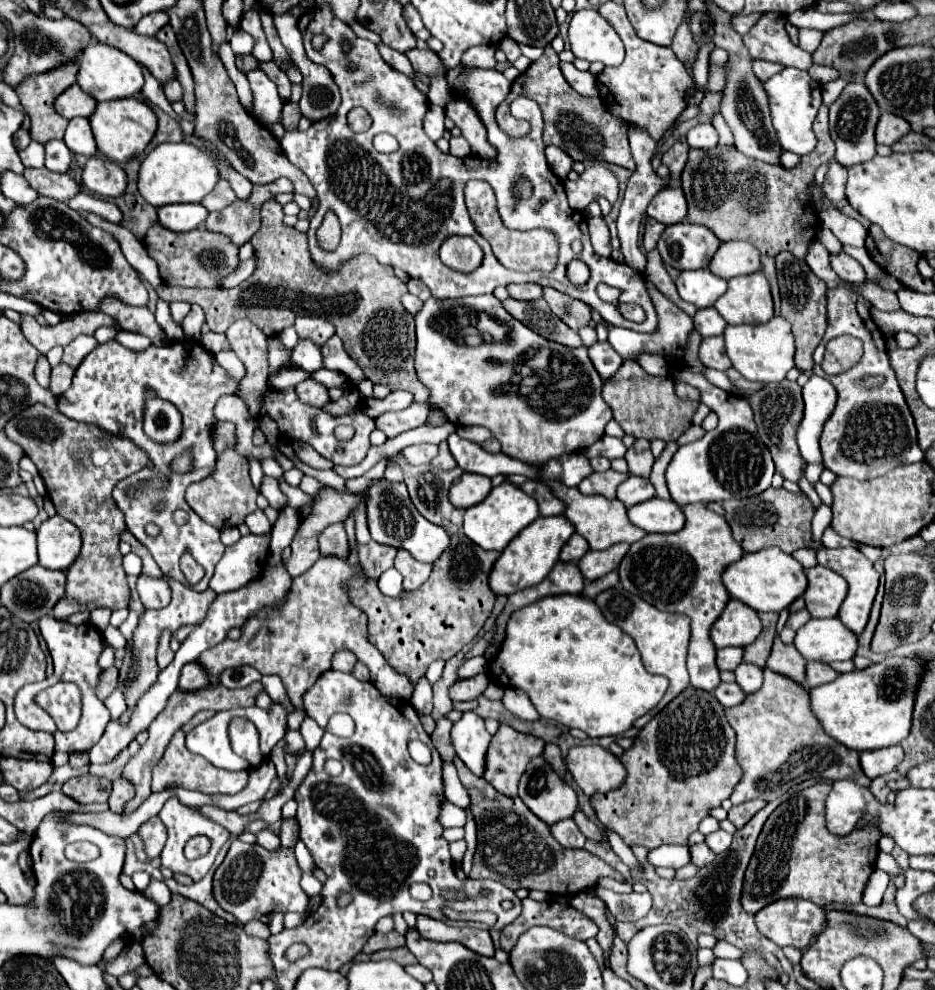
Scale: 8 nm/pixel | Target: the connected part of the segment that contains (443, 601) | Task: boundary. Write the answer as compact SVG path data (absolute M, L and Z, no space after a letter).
M451 536L449 548L441 554L441 558L433 564L431 578L415 592L403 592L401 598L389 598L381 594L375 580L369 580L365 574L355 576L349 584L349 596L357 608L361 608L367 614L367 638L369 642L385 656L385 660L401 674L409 676L413 682L417 682L425 672L427 666L435 660L449 660L453 654L457 654L463 646L467 646L483 628L485 620L493 612L495 594L489 588L489 574L493 570L495 560L501 552L487 552L467 540L467 536Z

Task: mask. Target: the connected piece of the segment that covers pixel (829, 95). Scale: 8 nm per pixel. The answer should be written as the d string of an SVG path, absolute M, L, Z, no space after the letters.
M839 76L839 78L833 80L833 82L827 82L827 84L823 86L823 104L831 106L831 104L837 100L837 96L841 94L841 90L845 88L845 84L847 84L847 80L845 80L843 76Z

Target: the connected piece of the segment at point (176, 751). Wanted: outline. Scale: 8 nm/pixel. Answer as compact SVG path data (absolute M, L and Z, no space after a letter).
M177 730L163 754L163 758L155 764L155 768L151 770L153 774L153 792L161 792L165 790L167 784L177 784L181 788L187 790L197 790L197 792L205 792L205 794L237 794L247 786L247 772L227 772L221 768L215 768L211 762L207 762L203 756L191 754L185 748L185 732Z

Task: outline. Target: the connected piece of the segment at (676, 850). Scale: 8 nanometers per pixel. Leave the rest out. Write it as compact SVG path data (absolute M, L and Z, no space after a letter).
M659 846L649 850L649 864L655 868L683 868L689 864L689 848L687 846Z

